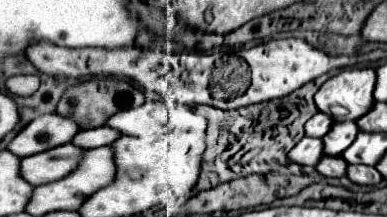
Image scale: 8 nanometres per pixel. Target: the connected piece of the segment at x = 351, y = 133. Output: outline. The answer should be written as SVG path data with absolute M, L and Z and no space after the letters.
M337 120L323 138L325 154L341 156L341 152L355 140L357 132L359 132L359 126L355 124L355 120Z

